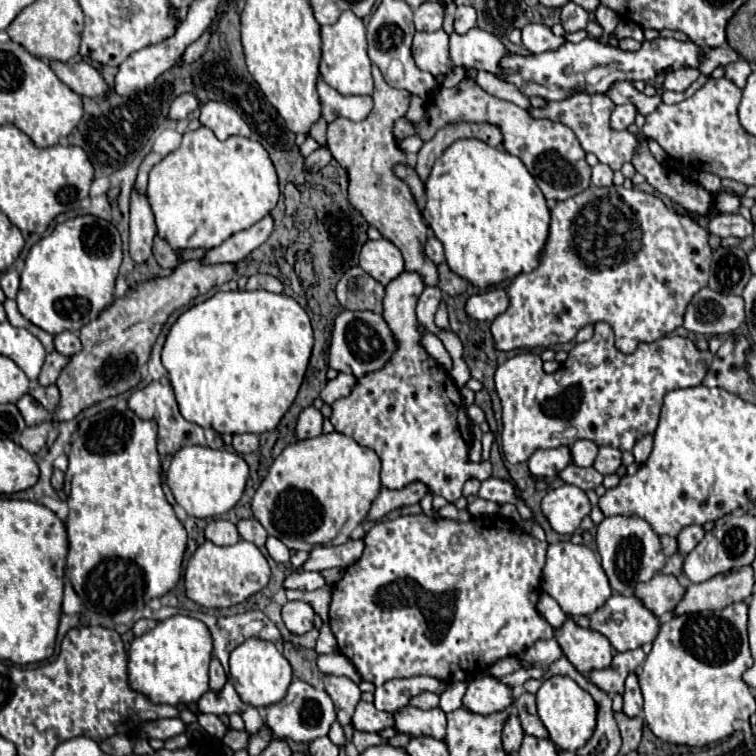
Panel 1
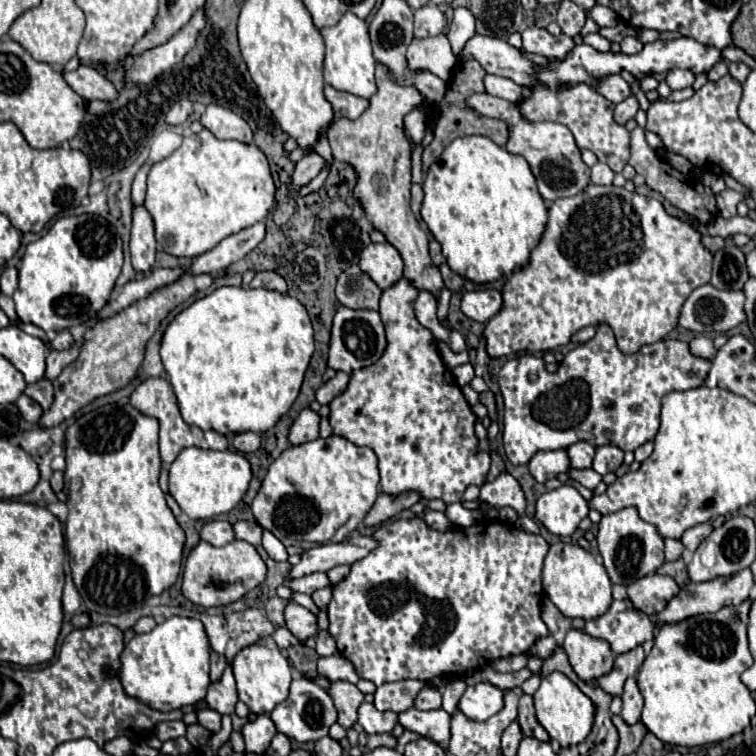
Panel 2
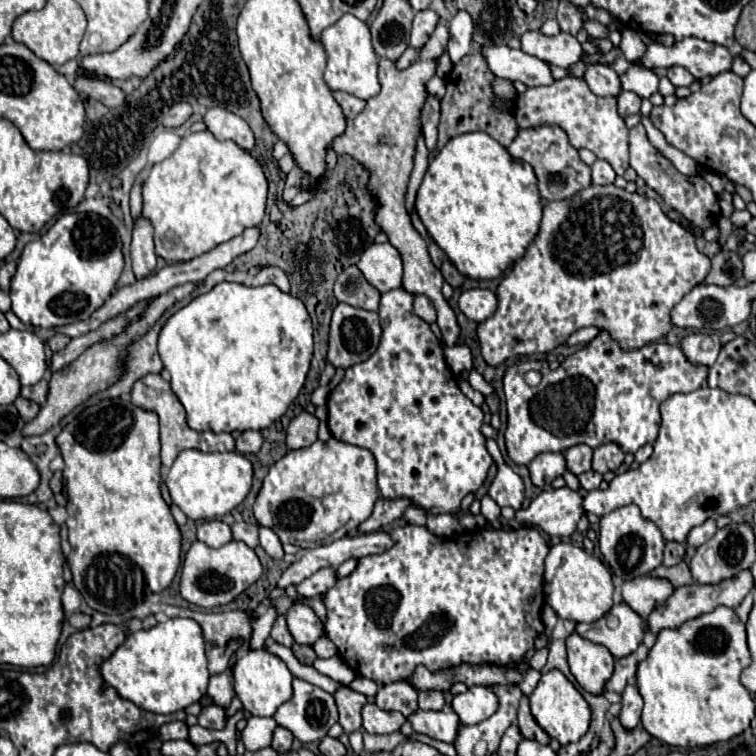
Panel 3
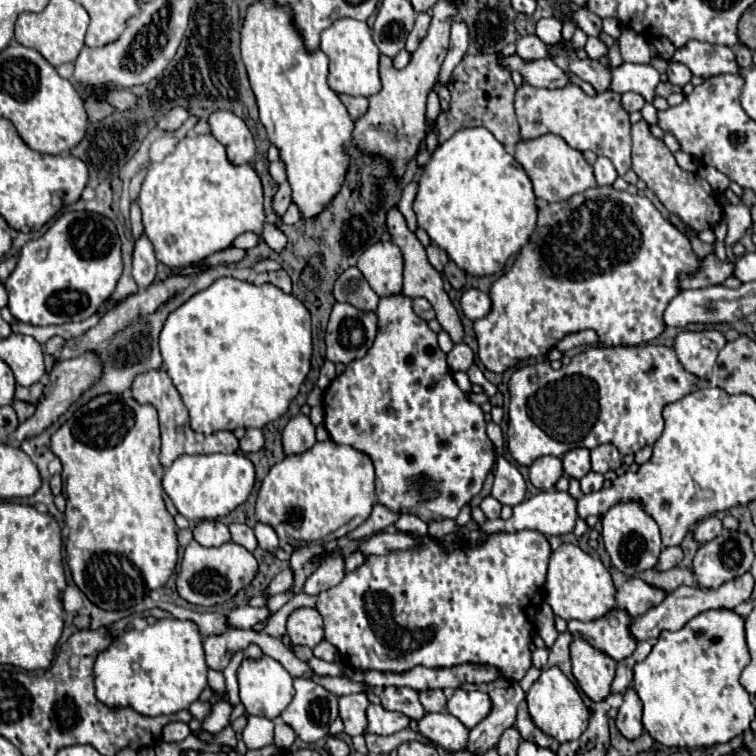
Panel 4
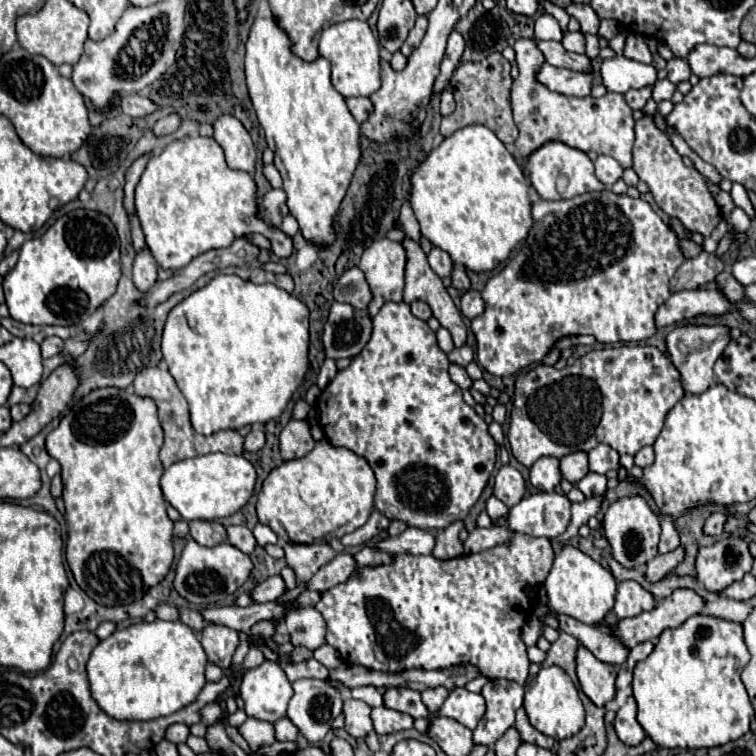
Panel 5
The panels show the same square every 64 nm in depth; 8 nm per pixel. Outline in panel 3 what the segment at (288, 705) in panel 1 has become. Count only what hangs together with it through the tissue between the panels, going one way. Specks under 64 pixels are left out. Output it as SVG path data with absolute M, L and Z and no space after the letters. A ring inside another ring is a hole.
M294 678L294 696L276 710L274 720L288 728L300 742L322 740L328 728L338 722L334 696L322 688Z

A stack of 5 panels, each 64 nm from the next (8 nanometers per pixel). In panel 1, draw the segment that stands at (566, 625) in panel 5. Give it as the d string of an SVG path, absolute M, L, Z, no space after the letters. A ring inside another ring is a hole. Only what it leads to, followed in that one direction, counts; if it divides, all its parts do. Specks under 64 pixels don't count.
M610 596L610 600L590 616L590 630L604 634L616 652L626 652L652 642L658 634L658 618L648 612L636 596Z

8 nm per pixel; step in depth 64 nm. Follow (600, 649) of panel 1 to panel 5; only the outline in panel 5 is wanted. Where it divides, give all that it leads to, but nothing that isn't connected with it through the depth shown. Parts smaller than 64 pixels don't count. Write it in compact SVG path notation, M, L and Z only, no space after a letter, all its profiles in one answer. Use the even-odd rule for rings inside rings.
M580 646L580 652L576 656L576 672L580 680L582 692L596 704L596 706L606 706L610 700L614 700L616 694L616 676L618 676L618 666L604 664L592 656L584 646Z

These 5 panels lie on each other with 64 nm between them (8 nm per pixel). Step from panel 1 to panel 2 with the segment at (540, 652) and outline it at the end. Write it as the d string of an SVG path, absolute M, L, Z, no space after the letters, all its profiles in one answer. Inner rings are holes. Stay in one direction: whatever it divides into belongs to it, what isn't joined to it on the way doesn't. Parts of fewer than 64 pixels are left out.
M544 636L540 640L534 642L534 646L530 648L532 656L540 656L540 658L548 658L552 654L552 648L556 648L556 642L552 636Z

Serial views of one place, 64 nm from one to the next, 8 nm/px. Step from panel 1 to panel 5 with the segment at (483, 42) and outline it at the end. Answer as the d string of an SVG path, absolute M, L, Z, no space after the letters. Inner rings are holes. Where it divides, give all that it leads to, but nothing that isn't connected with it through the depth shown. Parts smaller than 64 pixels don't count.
M544 62L544 68L538 72L538 80L554 92L566 96L590 96L594 86L594 70L568 70L556 68Z

